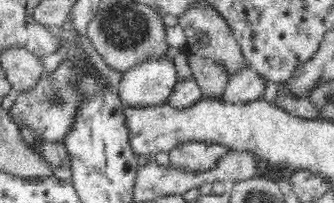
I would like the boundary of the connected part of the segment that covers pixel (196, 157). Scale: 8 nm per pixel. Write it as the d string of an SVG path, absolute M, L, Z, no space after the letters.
M204 141L178 143L169 152L170 165L177 168L199 172L212 168L217 158L229 148L221 144Z

